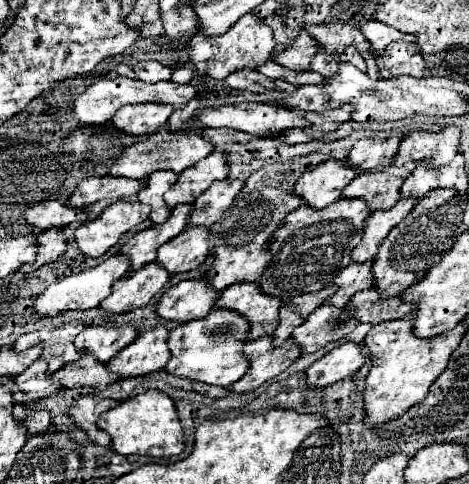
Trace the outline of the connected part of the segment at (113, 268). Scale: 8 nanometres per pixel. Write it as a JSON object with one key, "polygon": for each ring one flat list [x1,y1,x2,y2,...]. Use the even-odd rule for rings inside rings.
{"polygon":[[115,253,111,255,109,259,105,259,101,265,97,267,91,267,91,269,85,269,81,273,75,273,75,275,69,275,53,285,49,285,41,295,37,295,35,303,33,303,33,309,39,313,39,315,57,315,61,311,67,311,67,309,91,309,91,307,97,307,105,297,109,297,109,291,113,287,113,283,117,279,121,279,125,273,129,271,129,255,125,253]]}

